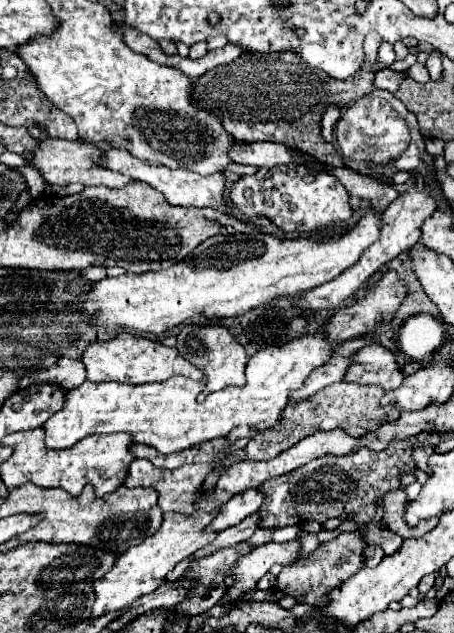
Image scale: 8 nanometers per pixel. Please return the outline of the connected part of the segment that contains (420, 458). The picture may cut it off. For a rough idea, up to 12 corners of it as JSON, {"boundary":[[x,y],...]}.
{"boundary":[[416,445],[412,451],[416,467],[426,471],[426,459],[434,449]]}

